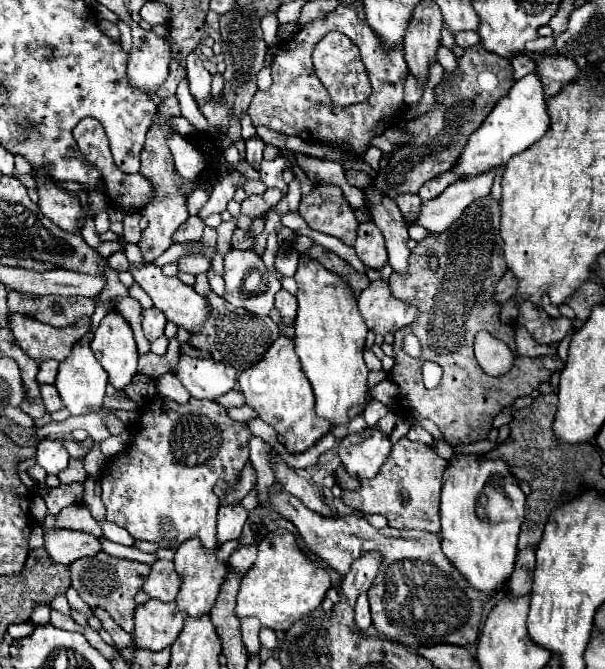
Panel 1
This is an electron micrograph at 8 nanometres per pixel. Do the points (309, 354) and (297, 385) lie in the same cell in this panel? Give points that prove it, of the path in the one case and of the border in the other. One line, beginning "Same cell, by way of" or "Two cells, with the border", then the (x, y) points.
Two cells, with the border (294, 338), (296, 355), (298, 355), (301, 361), (302, 371), (306, 374), (315, 395), (315, 412), (325, 420), (331, 421), (331, 432)

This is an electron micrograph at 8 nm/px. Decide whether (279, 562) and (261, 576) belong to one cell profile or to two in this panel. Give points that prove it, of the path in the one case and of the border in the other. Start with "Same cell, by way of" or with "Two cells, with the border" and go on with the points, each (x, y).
Same cell, by way of (265, 563)

